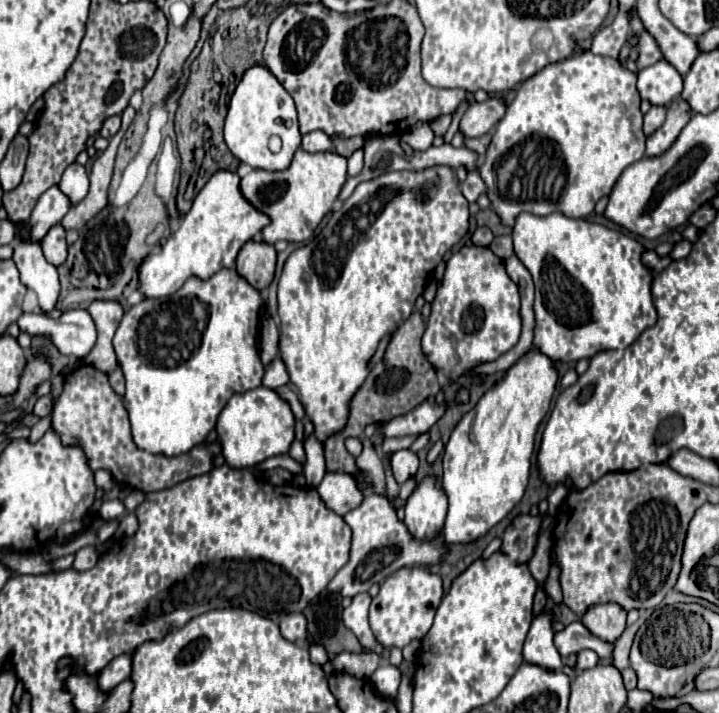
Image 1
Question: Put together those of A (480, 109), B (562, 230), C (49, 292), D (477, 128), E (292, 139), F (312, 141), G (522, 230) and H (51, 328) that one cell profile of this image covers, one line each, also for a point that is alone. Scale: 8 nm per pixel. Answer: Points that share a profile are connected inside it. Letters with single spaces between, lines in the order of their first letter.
A D
B G
C
E
F
H

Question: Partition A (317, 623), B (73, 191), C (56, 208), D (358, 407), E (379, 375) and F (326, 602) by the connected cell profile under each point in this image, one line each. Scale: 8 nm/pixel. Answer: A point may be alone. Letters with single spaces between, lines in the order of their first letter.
A F
B
C
D E

